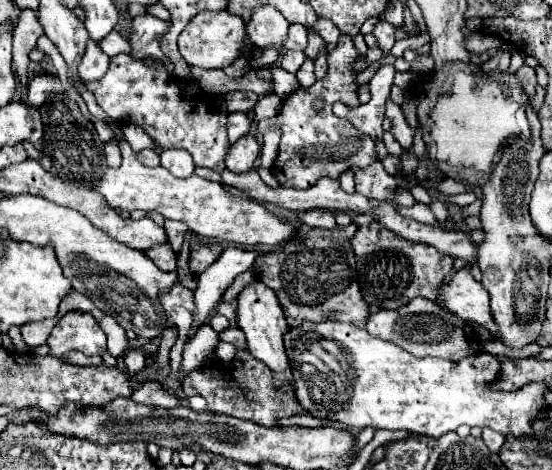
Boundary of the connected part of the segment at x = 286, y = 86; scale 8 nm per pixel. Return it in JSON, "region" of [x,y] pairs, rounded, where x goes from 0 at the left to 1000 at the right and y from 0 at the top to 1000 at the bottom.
{"region":[[[486,140],[486,149],[493,153],[493,174],[496,174],[496,200],[504,200],[507,209],[518,209],[522,200],[529,200],[536,187],[543,187],[536,162],[529,153],[518,153],[507,140]]]}

